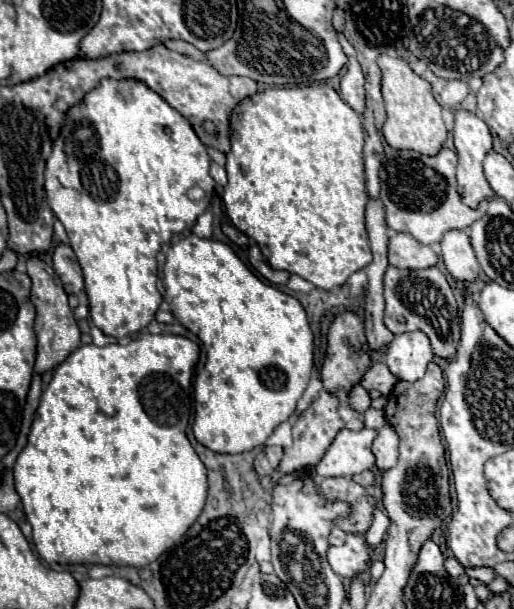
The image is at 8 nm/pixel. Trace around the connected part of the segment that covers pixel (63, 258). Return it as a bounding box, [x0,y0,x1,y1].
[54,245,84,295]

